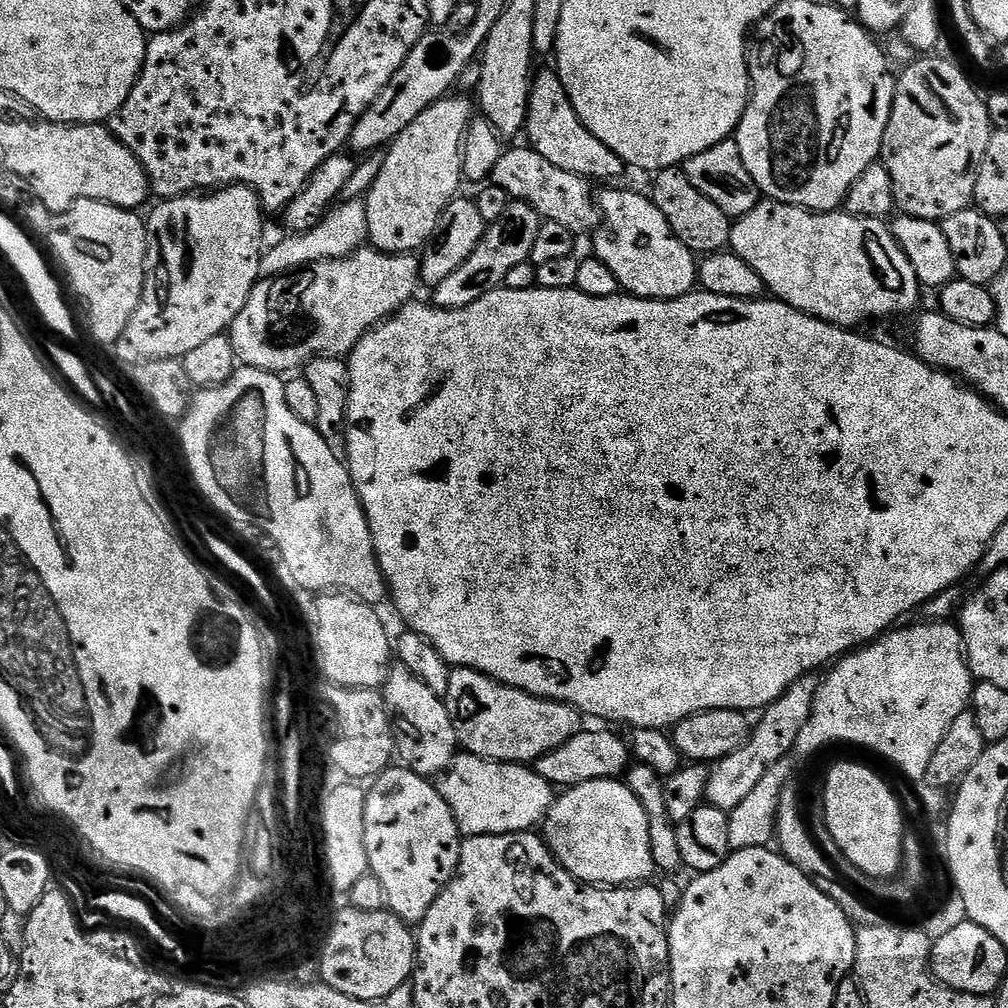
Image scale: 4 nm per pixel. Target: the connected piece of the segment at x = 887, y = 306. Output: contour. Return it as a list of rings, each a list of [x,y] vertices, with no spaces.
[[[765,199],[750,214],[733,223],[730,248],[758,270],[758,278],[762,278],[765,289],[775,299],[828,324],[856,330],[863,320],[872,320],[875,316],[900,316],[903,312],[917,311],[921,282],[914,274],[914,266],[910,266],[910,258],[906,258],[884,220],[849,216],[843,210],[809,212],[806,208]]]

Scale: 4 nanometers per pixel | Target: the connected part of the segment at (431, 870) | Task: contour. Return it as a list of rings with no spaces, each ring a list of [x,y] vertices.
[[[389,766],[371,781],[364,798],[364,841],[368,871],[378,878],[384,891],[387,911],[409,926],[419,925],[430,906],[456,875],[462,833],[450,806],[442,798],[439,787],[431,779],[419,776],[403,766]]]

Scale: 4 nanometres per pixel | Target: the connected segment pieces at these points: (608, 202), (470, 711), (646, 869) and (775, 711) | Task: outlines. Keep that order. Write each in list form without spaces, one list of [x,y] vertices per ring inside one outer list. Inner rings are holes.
[[[608,186],[604,193],[599,193],[598,203],[602,213],[602,223],[594,233],[596,239],[595,259],[610,266],[614,278],[618,278],[621,289],[627,295],[641,296],[644,300],[676,300],[679,296],[693,291],[698,284],[698,260],[690,249],[670,230],[666,214],[647,195],[640,192],[627,192],[620,186]]]
[[[452,668],[450,686],[442,699],[456,731],[457,745],[465,752],[503,764],[531,765],[582,731],[582,714],[571,704],[531,696],[472,668]]]
[[[619,779],[595,780],[561,791],[542,821],[542,835],[556,860],[581,884],[639,885],[654,872],[646,810]]]
[[[812,674],[794,682],[783,696],[779,696],[773,704],[759,713],[760,721],[757,724],[755,721],[747,742],[738,750],[734,750],[734,754],[711,765],[706,786],[706,800],[711,807],[727,813],[734,811],[736,806],[741,805],[753,793],[754,786],[762,781],[762,778],[766,778],[768,771],[775,764],[781,763],[787,752],[791,753],[795,749],[798,734],[808,720],[817,687],[817,677]]]

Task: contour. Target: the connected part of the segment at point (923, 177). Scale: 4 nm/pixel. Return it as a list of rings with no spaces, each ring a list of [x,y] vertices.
[[[916,58],[903,69],[904,73],[899,73],[894,106],[884,135],[882,163],[890,170],[896,208],[903,215],[942,222],[973,203],[982,158],[986,158],[986,146],[990,146],[994,129],[985,97],[976,93],[967,74],[948,60],[928,59],[932,58]]]

